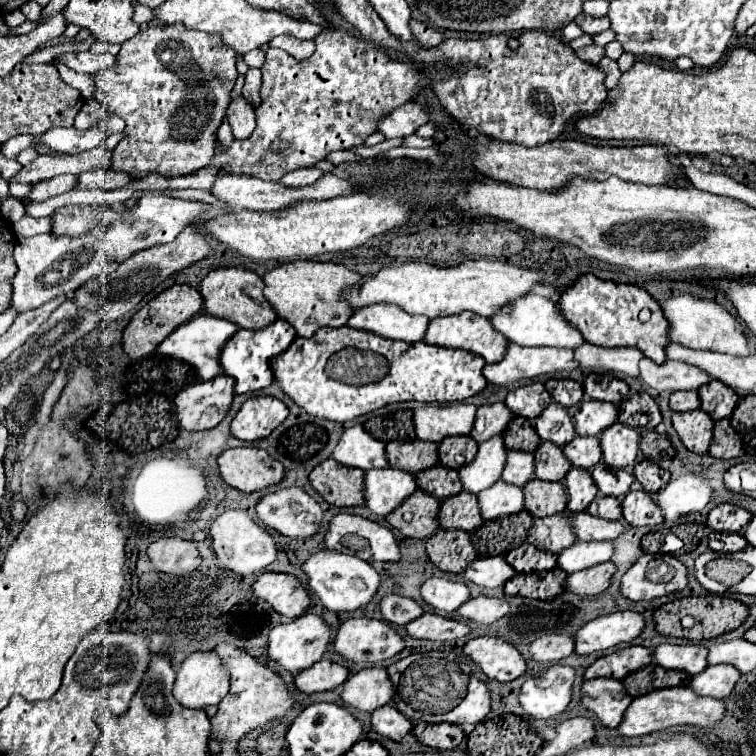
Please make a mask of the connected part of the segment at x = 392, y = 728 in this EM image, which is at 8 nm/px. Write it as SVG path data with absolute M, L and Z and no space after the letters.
M382 706L382 708L374 710L370 724L372 724L374 732L378 732L394 742L400 742L412 730L412 724L408 722L408 718L404 714L398 714L398 710L394 710L394 706Z

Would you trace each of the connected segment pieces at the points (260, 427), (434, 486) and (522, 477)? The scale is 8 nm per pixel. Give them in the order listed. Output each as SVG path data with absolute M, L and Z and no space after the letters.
M254 396L242 404L232 420L232 434L240 440L258 440L268 436L288 416L286 404L272 396Z
M442 464L426 468L426 470L418 472L414 478L418 478L418 488L422 488L424 492L428 492L440 500L454 496L462 490L458 472L452 468L446 468Z
M510 450L506 466L502 470L502 480L514 486L524 486L534 476L534 458L530 452Z

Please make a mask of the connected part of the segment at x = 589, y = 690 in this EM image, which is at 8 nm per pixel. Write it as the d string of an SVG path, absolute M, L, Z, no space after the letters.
M596 678L582 684L582 706L590 710L606 728L616 728L624 710L632 702L620 680Z

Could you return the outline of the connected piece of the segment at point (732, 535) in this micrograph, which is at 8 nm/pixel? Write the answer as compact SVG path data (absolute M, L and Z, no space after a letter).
M710 532L708 534L708 546L722 554L738 552L746 546L746 540L736 532Z

